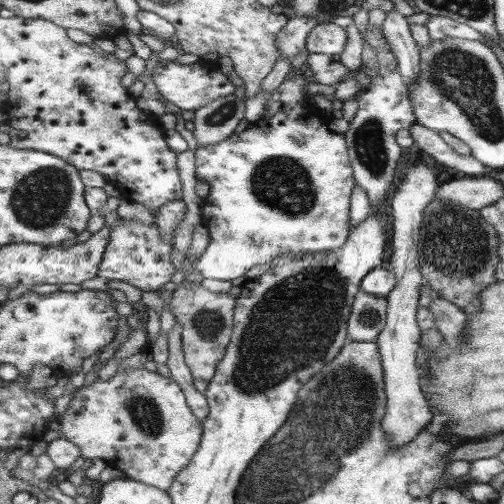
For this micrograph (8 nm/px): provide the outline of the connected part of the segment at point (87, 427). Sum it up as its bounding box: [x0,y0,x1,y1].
[60,362,204,491]

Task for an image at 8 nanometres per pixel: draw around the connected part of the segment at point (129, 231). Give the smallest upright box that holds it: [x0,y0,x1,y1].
[99,220,175,292]

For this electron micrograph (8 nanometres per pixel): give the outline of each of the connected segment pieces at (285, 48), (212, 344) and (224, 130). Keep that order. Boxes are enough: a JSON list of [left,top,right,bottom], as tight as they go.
[[278,16,319,59],[172,280,238,384],[193,93,249,145]]

